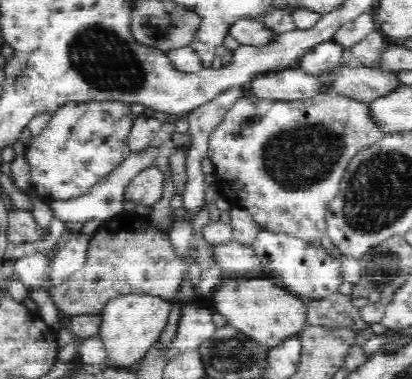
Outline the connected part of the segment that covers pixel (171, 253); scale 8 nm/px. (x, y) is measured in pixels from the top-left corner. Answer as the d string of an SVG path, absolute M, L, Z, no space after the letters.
M123 209L103 221L88 238L87 257L81 267L60 285L47 285L49 295L59 310L71 316L102 312L110 300L125 293L152 293L167 300L177 300L194 255L203 257L205 249L200 247L194 252L194 248L188 248L186 255L179 257L170 242L170 231L172 224L170 229L162 229L150 222L149 215L137 215Z

